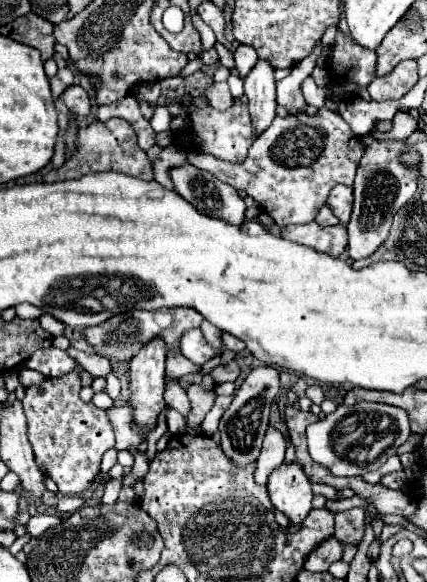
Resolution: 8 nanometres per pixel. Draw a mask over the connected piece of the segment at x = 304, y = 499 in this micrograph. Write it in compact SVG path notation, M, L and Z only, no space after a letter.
M297 462L281 464L267 482L269 498L275 510L281 510L291 524L301 524L305 516L311 512L311 482Z

